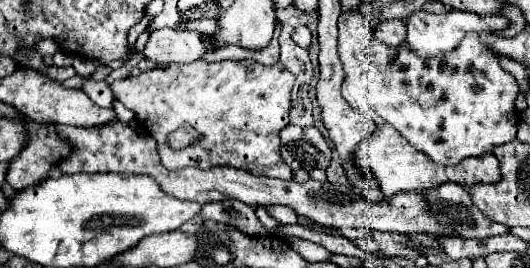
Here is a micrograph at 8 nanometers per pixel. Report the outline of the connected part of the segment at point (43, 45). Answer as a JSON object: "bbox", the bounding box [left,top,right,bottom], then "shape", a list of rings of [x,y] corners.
{"bbox":[34,39,58,57],"shape":[[[40,39],[34,47],[36,47],[36,51],[38,51],[42,57],[46,57],[46,55],[54,55],[54,53],[58,51],[58,45],[56,45],[54,39]]]}

